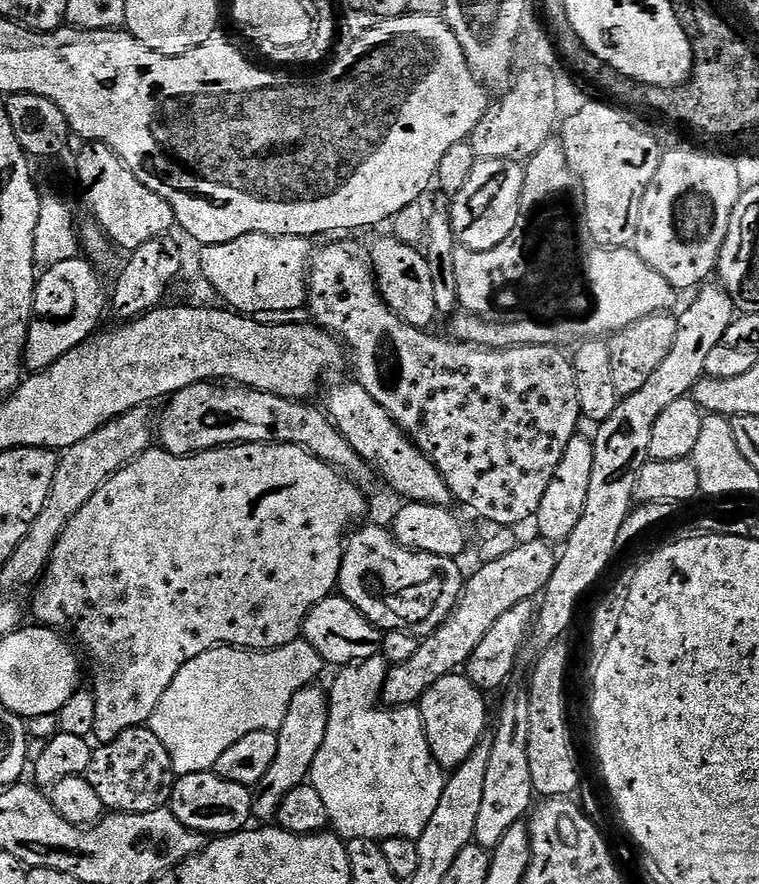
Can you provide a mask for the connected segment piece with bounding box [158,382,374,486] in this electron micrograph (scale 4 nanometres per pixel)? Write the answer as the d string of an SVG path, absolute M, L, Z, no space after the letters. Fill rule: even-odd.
M205 382L186 386L186 390L178 390L163 405L164 413L158 416L158 444L165 452L175 456L195 456L198 452L210 452L214 448L227 448L234 444L293 444L305 448L322 462L326 462L337 472L344 473L349 480L361 486L374 476L373 469L342 438L336 425L328 419L323 411L311 408L311 403L302 400L282 398L278 394L259 392L243 386L221 386L216 382Z

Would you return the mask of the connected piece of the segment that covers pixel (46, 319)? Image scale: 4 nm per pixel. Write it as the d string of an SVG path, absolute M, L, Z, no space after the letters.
M84 259L58 262L58 266L43 269L37 279L34 314L24 351L24 366L29 373L35 374L54 366L58 358L83 344L101 327L104 312L106 316L106 284L104 288L91 262Z

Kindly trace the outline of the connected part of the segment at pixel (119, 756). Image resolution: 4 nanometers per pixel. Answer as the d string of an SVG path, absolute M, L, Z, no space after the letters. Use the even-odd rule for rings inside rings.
M141 726L118 734L114 742L99 745L90 758L86 779L109 813L146 814L171 801L178 777L166 746L158 742L158 734L154 734L151 727Z

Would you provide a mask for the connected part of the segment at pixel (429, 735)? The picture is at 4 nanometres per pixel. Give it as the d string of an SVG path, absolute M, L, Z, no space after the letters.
M451 674L438 678L426 694L422 694L418 705L422 714L422 722L426 730L426 738L430 742L430 750L438 762L438 766L451 770L462 766L466 758L474 752L474 746L485 739L484 730L488 726L488 704L485 693L469 682L467 675Z

